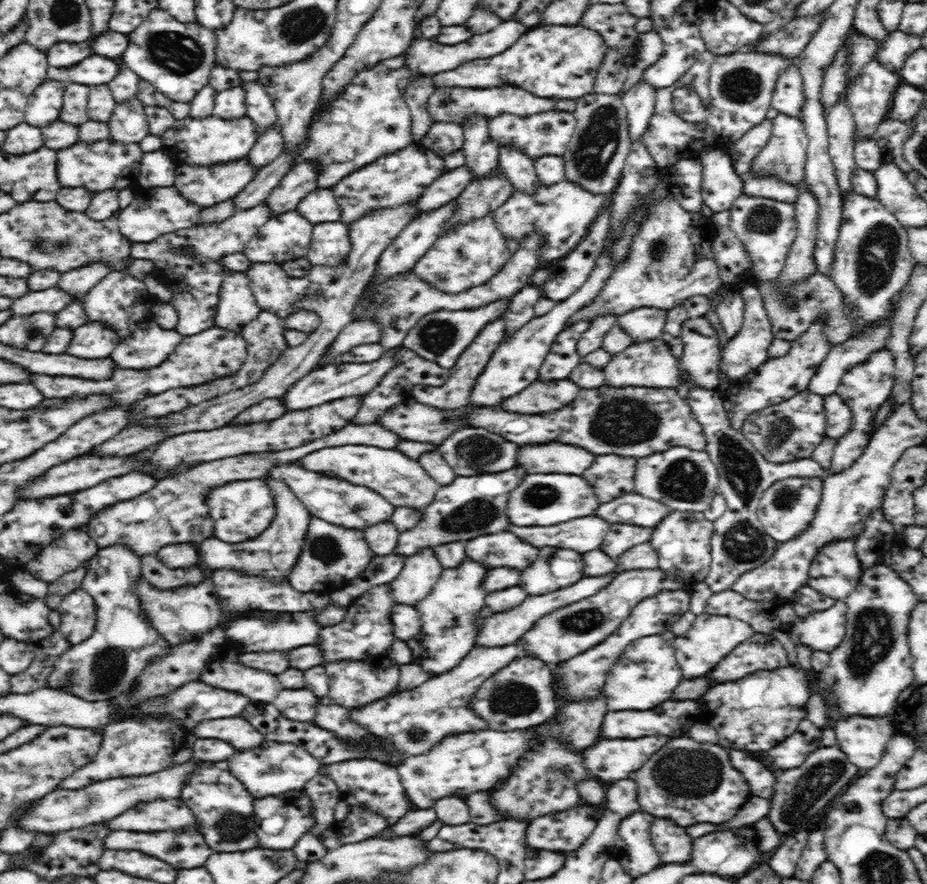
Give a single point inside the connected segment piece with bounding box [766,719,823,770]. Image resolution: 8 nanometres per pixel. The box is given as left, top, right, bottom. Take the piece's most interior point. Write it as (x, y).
(791, 753)

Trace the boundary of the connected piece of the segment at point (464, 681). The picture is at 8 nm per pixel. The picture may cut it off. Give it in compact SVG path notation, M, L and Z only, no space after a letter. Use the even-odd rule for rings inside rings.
M516 642L512 646L474 646L472 650L452 670L435 675L420 688L413 688L386 696L360 708L351 709L352 722L360 724L368 733L388 738L404 756L422 756L428 754L434 746L448 736L488 730L488 724L481 720L469 707L469 700L477 688L500 667L507 665L513 658L526 657L525 642Z

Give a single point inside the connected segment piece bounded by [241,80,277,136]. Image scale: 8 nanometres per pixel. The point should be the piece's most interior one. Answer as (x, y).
(260, 108)

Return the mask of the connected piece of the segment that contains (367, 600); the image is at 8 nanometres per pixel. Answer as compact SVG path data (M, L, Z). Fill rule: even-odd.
M389 584L369 588L358 600L353 600L348 605L348 614L340 624L319 627L318 644L324 656L322 664L338 660L362 660L368 656L379 655L390 648L395 640L393 624L391 621L391 608L396 603L392 598Z

